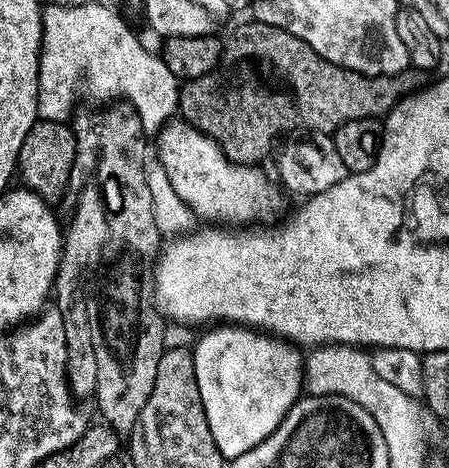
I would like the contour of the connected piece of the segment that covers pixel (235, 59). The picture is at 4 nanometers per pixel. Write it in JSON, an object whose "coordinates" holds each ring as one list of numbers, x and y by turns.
{"coordinates":[[249,22,240,24,230,40,225,40,218,67,204,77,183,82,178,93,181,118,214,138,233,163,261,164,261,159,269,155,271,158,276,147,274,139,281,140,287,133,332,133,348,121,382,119,401,99,422,90,432,79,431,72,417,69,391,75,362,75,320,57,308,41,276,25]]}

